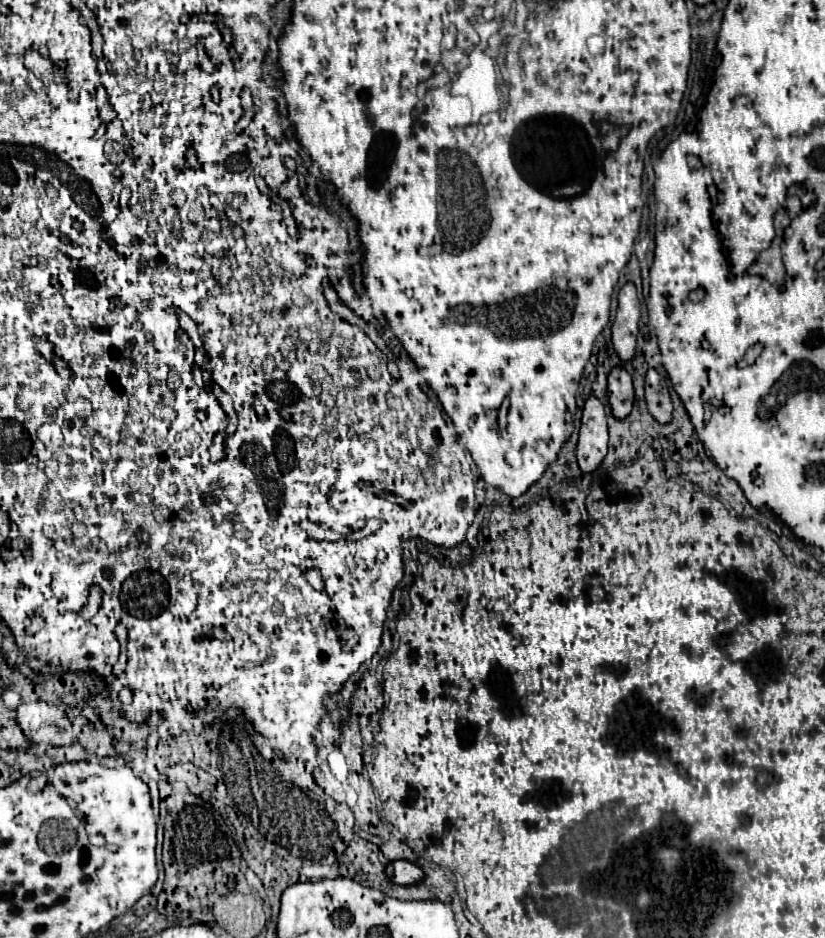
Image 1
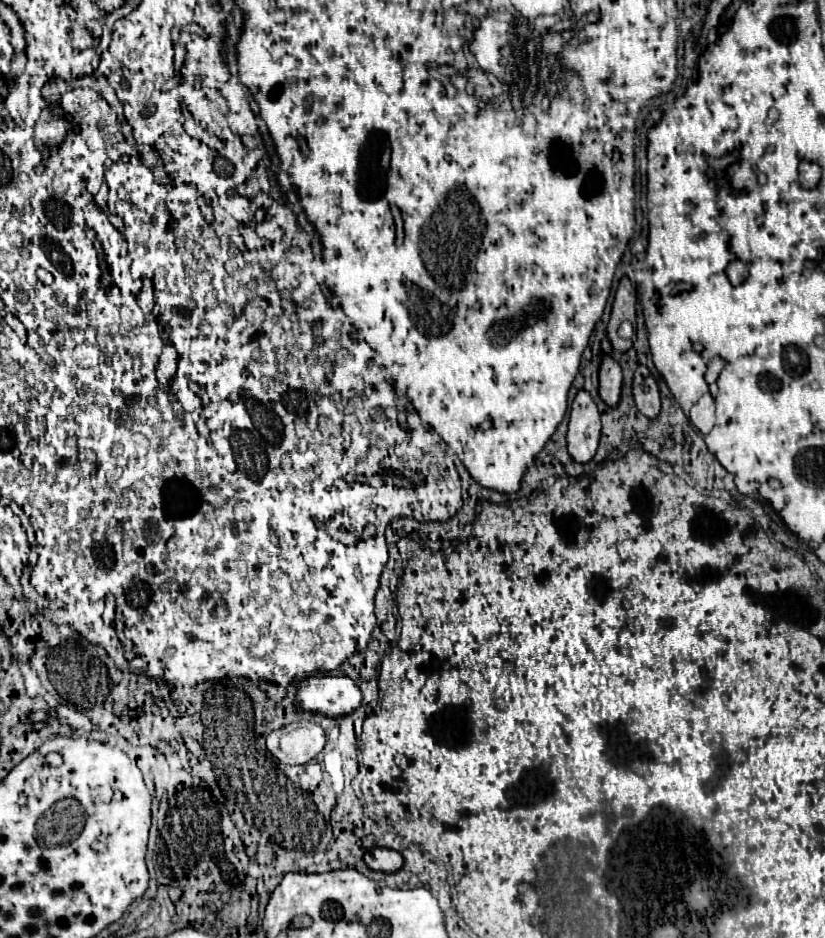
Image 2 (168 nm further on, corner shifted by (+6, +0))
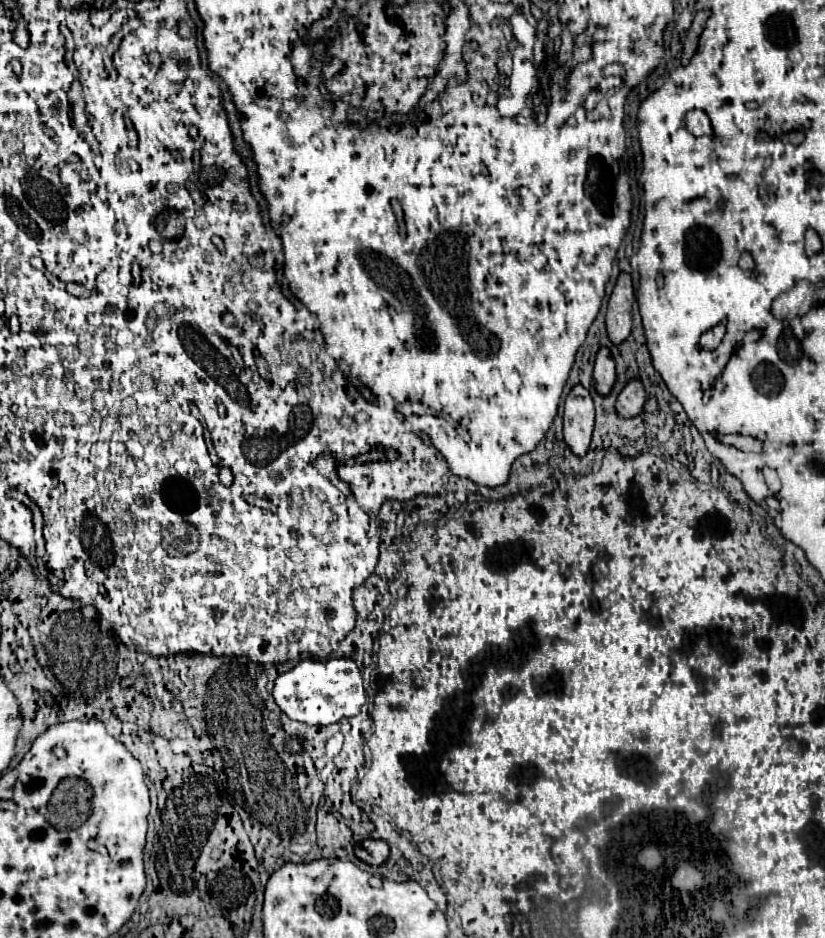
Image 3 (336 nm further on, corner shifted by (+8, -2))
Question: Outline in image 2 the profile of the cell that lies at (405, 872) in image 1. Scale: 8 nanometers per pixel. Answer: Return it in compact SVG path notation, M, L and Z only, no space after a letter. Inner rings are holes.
M373 847L371 851L365 853L365 863L373 871L385 871L393 873L403 867L403 857L399 851L385 849L385 847Z

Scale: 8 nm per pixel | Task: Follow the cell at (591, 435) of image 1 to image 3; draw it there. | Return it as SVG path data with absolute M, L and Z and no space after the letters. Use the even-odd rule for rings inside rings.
M575 385L565 399L565 415L563 415L563 435L565 443L577 457L585 457L591 433L593 433L595 409L589 391L583 385Z

